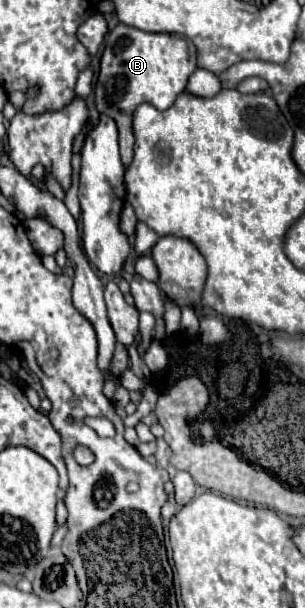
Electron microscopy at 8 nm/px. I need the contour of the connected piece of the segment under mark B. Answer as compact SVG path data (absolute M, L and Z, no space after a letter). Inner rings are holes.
M118 24L108 32L100 60L100 74L96 80L96 106L102 114L112 116L118 124L120 154L126 168L132 162L134 138L130 114L134 108L142 102L150 102L158 110L170 108L176 96L186 90L188 78L196 68L196 48L184 38L176 38L172 34L150 34L126 24Z

